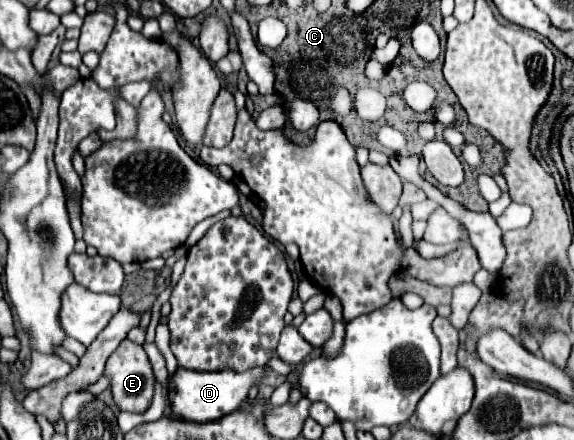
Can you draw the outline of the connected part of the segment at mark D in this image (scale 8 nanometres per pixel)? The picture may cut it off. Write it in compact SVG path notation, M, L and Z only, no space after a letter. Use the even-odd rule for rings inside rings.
M178 368L168 378L168 400L172 402L172 414L192 422L212 422L222 418L224 414L234 412L242 400L248 398L248 390L252 384L260 384L264 370L254 368L254 372L196 372Z

